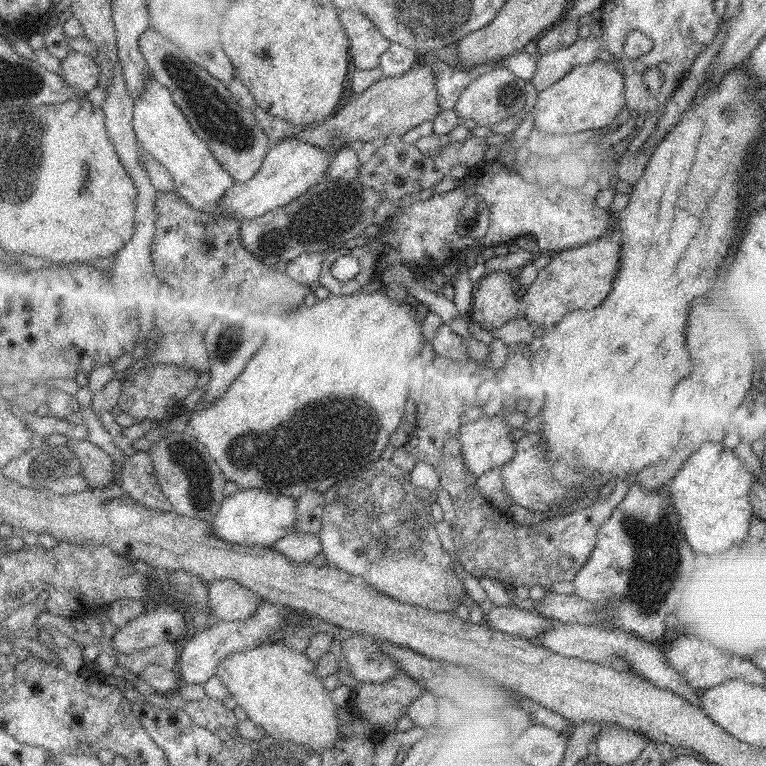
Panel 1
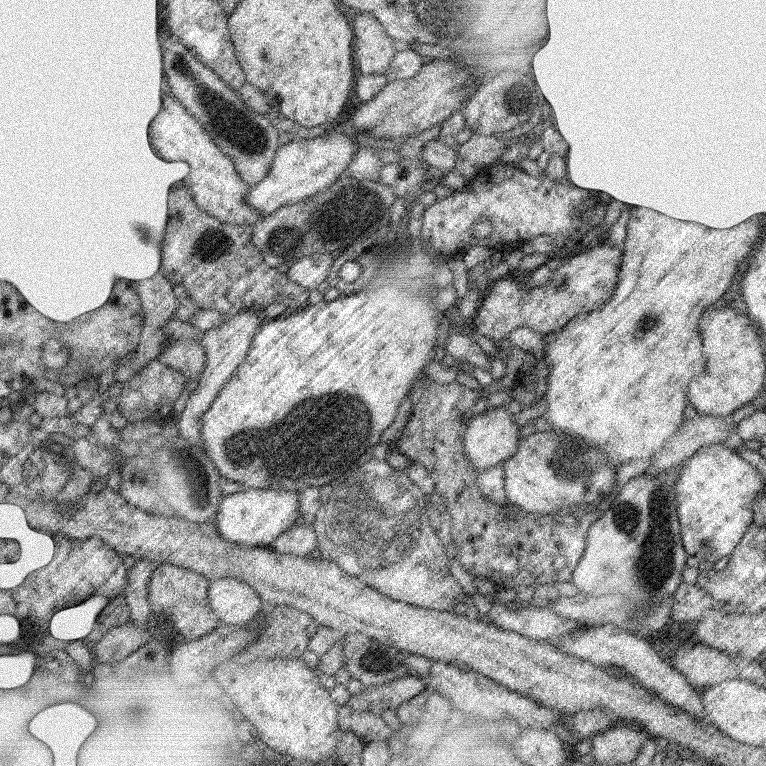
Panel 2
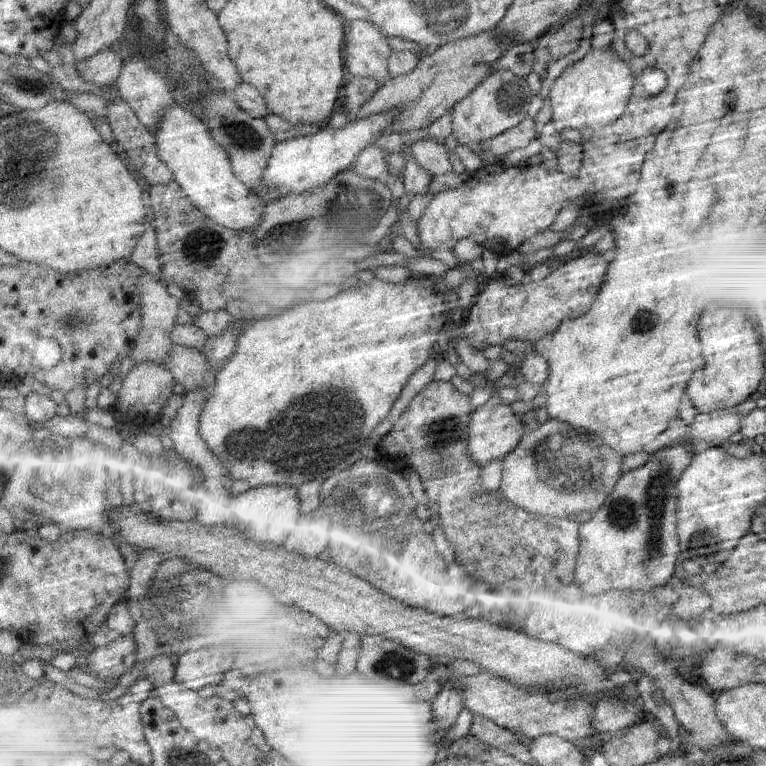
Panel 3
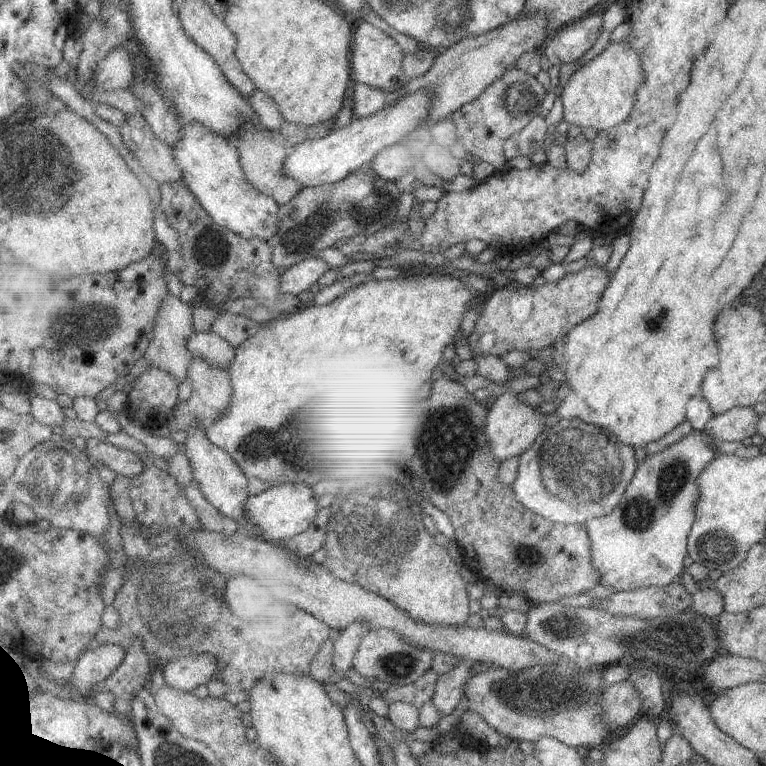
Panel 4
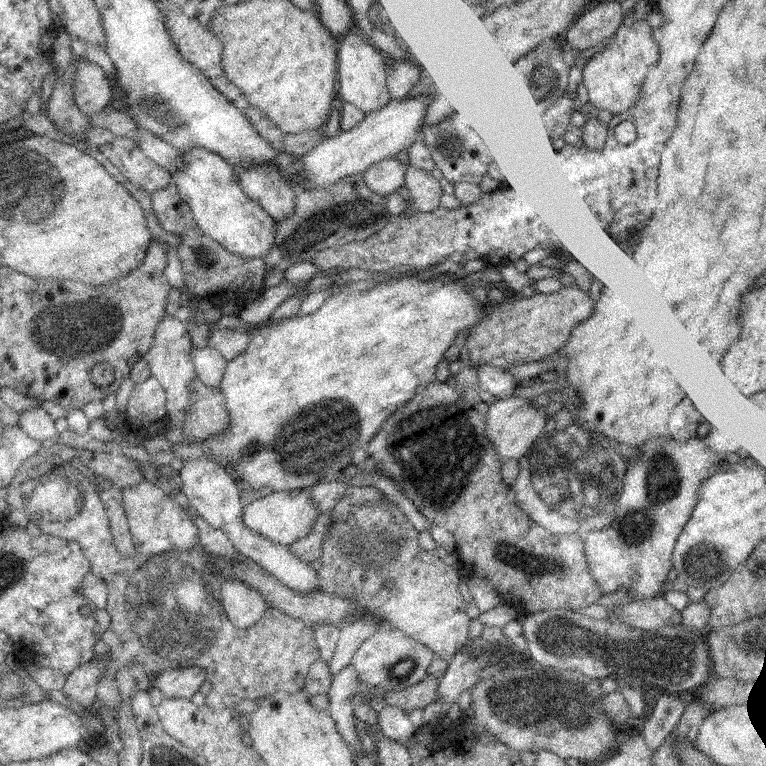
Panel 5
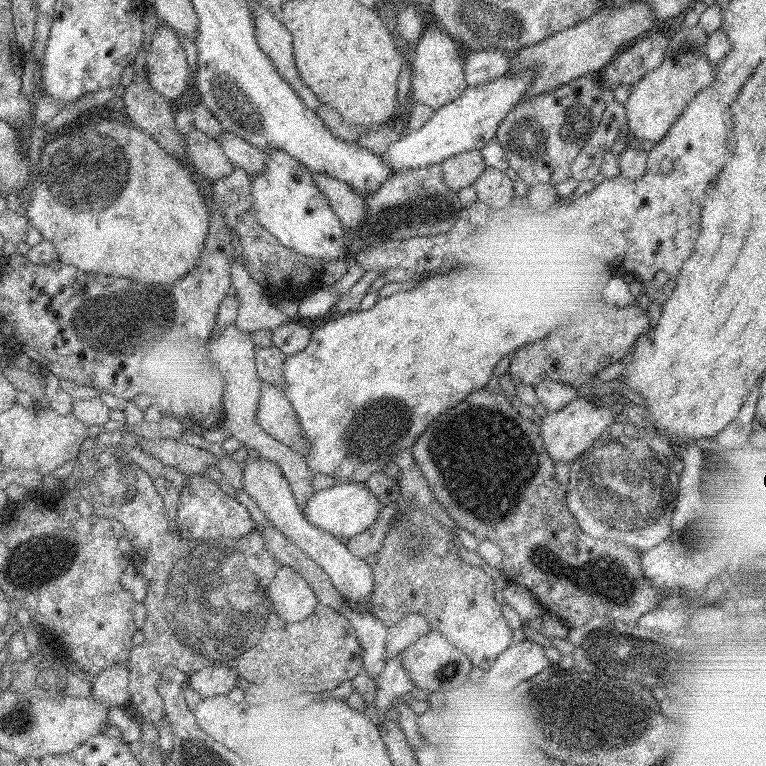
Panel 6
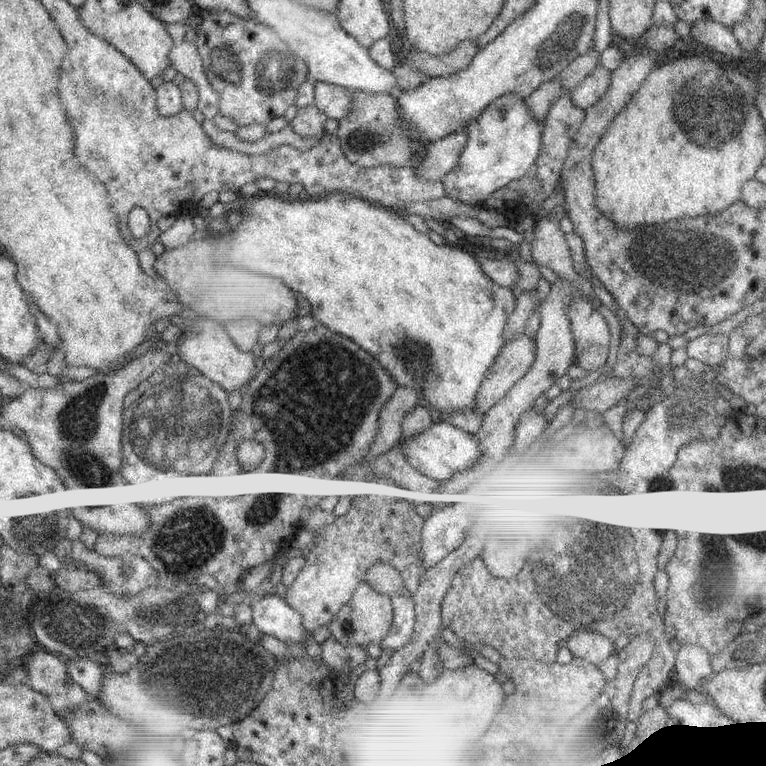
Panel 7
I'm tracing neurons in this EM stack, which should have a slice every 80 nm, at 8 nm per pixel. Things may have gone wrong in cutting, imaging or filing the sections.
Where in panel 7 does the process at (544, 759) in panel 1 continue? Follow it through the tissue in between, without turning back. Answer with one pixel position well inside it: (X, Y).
(202, 756)

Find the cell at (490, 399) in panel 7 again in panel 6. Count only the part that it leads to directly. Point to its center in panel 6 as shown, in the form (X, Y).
(277, 416)

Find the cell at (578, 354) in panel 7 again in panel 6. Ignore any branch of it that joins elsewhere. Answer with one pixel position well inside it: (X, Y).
(205, 393)

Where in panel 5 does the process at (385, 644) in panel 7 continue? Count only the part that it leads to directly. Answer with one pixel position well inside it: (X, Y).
(345, 682)

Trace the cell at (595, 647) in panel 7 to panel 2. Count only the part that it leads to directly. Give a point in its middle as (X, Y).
(192, 663)

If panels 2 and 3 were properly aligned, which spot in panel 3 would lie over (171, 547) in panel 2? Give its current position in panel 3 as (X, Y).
(179, 549)

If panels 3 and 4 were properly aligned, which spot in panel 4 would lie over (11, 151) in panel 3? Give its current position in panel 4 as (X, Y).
(19, 153)

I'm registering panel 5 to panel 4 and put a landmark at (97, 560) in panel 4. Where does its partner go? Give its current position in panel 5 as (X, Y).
(89, 567)

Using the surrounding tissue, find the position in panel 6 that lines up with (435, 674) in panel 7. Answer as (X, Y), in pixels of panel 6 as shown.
(368, 717)

